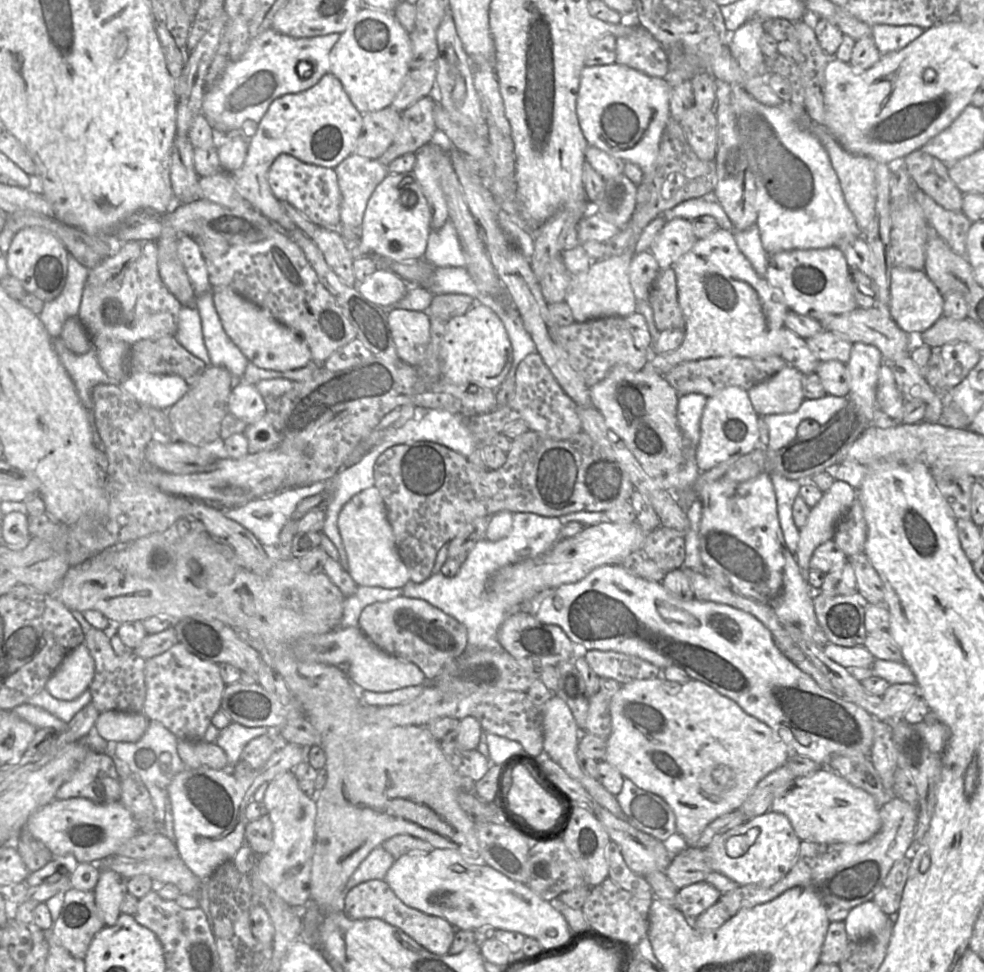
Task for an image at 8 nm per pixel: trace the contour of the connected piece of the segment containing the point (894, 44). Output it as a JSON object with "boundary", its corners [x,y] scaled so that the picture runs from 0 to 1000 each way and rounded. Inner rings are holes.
{"boundary":[[[891,25],[886,28],[886,38],[894,56],[899,57],[921,48],[939,32],[931,26]]]}

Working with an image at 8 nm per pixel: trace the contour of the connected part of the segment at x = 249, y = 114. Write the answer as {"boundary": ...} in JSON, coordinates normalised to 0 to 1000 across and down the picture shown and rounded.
{"boundary":[[[272,29],[255,43],[241,63],[232,63],[222,82],[207,96],[205,118],[216,134],[257,140],[274,107],[288,98],[308,95],[335,74],[334,55],[345,34],[299,39]]]}

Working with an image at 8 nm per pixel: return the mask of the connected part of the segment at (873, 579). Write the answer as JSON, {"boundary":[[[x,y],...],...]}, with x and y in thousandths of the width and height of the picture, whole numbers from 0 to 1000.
{"boundary":[[[879,569],[870,570],[862,574],[862,577],[868,584],[871,608],[879,615],[881,620],[898,620],[897,600]]]}

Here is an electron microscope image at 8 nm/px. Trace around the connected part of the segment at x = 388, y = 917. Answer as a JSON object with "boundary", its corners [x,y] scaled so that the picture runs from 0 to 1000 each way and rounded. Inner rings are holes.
{"boundary":[[[376,905],[358,914],[351,922],[348,938],[358,947],[386,945],[408,956],[430,975],[443,983],[455,981],[463,958],[452,945],[413,932],[390,905]]]}

